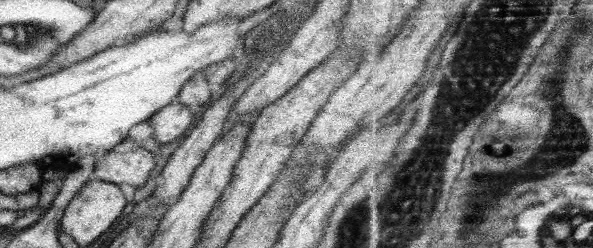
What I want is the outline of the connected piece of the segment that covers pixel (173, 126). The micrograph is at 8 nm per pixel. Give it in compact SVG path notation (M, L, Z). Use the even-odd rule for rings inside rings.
M169 103L159 109L153 116L150 116L146 122L152 128L152 137L155 142L167 144L183 134L185 128L191 128L193 109L181 103Z

